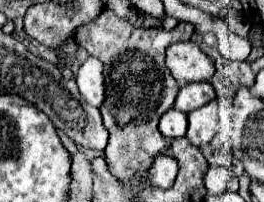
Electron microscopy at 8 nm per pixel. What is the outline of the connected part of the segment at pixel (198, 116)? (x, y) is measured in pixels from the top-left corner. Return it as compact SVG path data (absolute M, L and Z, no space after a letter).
M211 101L189 113L187 139L193 145L205 145L217 133L217 101Z

